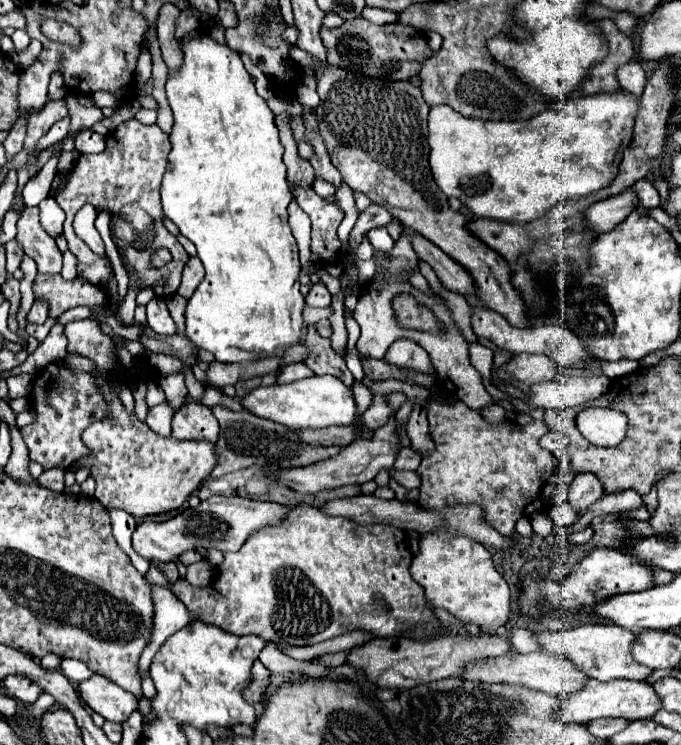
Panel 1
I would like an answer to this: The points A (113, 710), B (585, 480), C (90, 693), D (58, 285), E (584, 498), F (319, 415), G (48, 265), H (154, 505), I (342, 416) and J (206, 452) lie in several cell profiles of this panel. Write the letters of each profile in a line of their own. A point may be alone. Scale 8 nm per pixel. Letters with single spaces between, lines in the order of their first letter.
A C
B E
D
F I
G
H J

